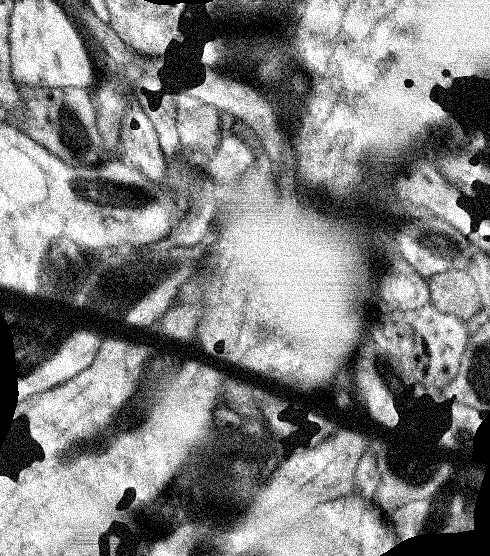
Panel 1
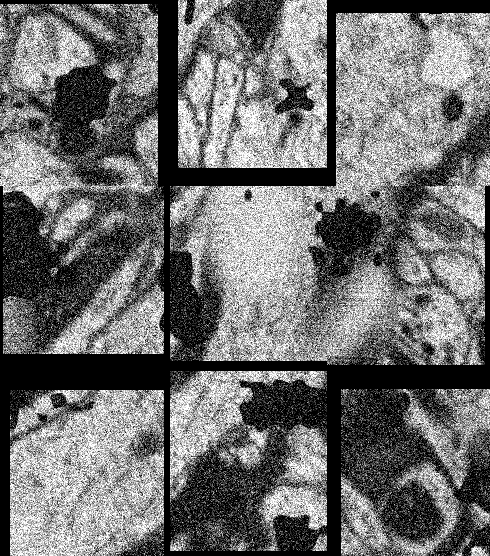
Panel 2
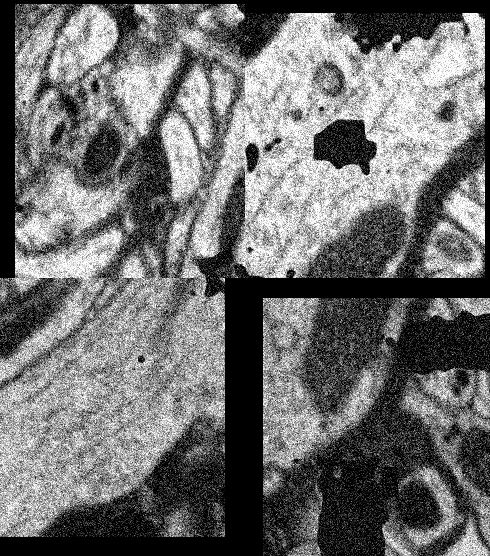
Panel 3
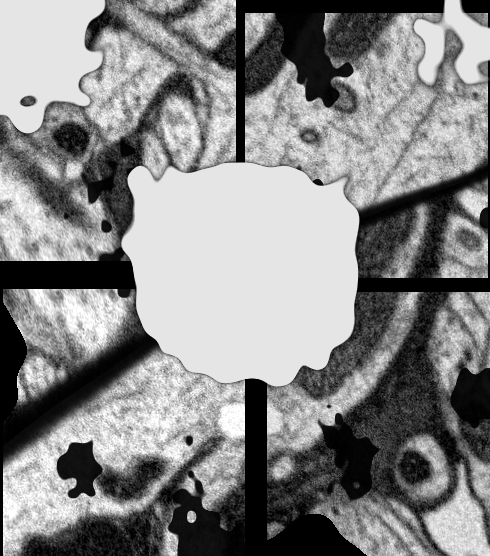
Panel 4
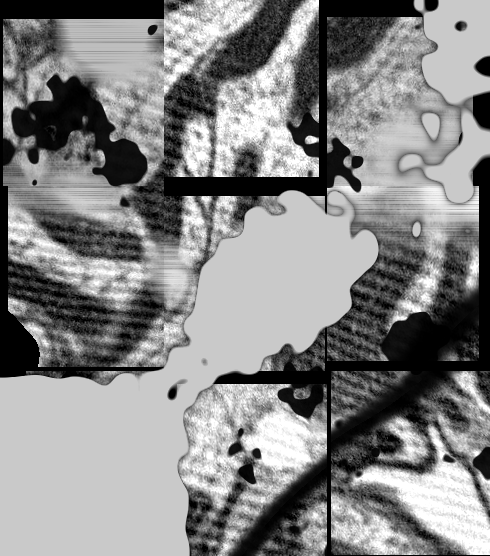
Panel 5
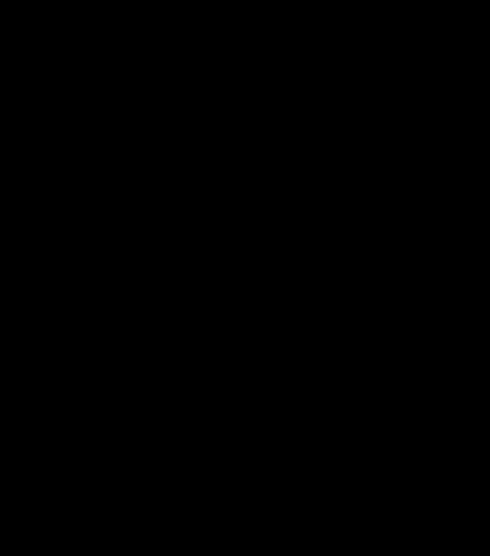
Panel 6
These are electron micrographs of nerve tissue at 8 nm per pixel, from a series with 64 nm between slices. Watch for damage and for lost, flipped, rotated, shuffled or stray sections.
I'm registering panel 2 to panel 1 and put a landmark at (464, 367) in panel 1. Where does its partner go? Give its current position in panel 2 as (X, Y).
(472, 341)

